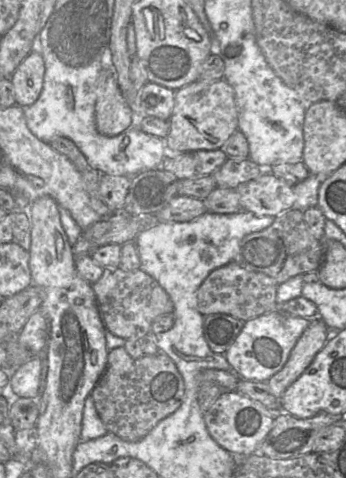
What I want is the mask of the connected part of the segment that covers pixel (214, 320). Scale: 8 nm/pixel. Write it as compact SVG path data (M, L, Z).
M227 314L205 315L203 335L211 351L225 354L242 330L244 323Z

